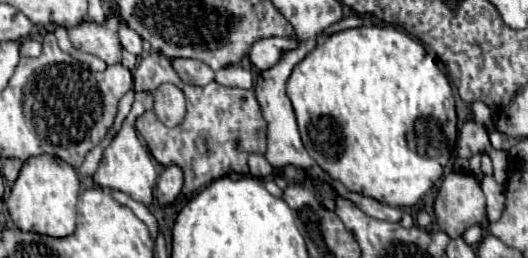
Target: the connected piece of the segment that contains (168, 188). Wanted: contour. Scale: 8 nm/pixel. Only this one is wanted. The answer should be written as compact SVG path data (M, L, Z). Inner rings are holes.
M179 165L165 167L159 175L159 181L157 181L155 197L159 199L159 203L169 205L181 193L183 181L185 181L185 175L183 175L183 169Z

